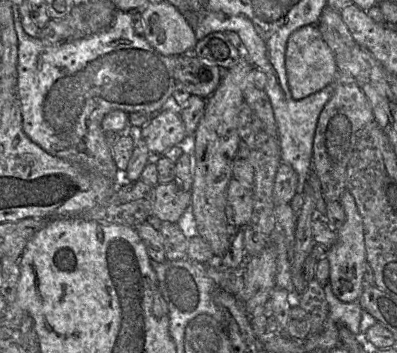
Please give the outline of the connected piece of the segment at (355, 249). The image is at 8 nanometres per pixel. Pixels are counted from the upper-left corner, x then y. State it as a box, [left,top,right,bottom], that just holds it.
[325,189,366,303]

